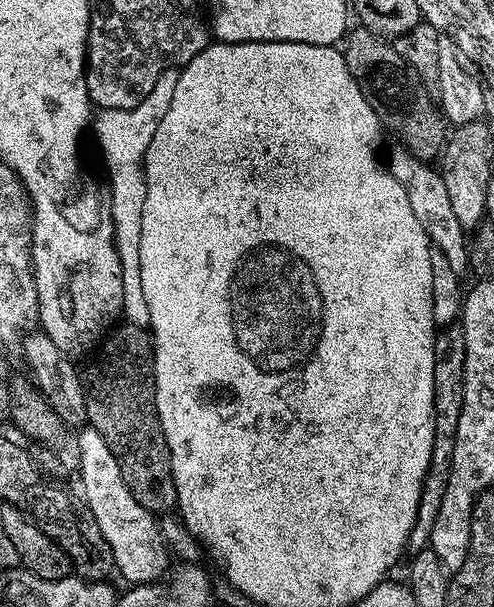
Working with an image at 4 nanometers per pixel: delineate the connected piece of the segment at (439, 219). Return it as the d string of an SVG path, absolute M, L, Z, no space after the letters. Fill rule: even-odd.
M397 145L394 148L394 151L389 155L389 159L387 158L387 166L391 174L395 177L395 181L399 181L399 185L403 185L403 193L407 193L407 201L411 204L411 213L415 213L415 217L419 220L419 225L423 225L430 244L436 250L441 251L443 257L447 257L447 265L451 265L451 269L458 276L464 276L469 271L467 229L459 225L459 221L451 209L451 200L447 197L447 185L443 185L443 177L440 170L432 162L424 159L416 159L406 147Z

